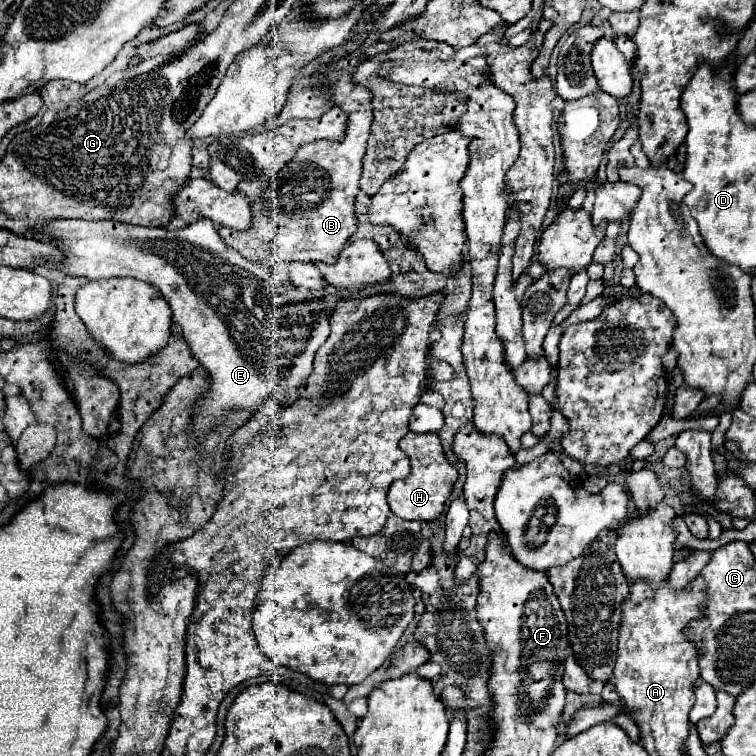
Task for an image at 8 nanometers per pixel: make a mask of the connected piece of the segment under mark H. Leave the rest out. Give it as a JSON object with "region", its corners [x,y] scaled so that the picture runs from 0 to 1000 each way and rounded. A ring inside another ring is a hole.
{"region":[[[541,571],[530,579],[528,593],[541,603],[544,608],[544,627],[536,635],[522,635],[515,643],[515,669],[522,683],[530,683],[536,688],[552,688],[552,690],[570,690],[581,685],[581,680],[589,672],[589,661],[597,656],[599,640],[604,635],[604,622],[591,611],[586,590],[581,585],[578,574],[549,574]]]}

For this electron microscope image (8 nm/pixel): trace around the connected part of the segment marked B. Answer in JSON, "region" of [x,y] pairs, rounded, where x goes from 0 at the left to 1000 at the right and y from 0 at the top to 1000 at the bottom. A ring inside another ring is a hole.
{"region":[[[443,95],[438,101],[438,116],[440,132],[448,143],[454,143],[462,151],[459,164],[459,180],[454,188],[435,188],[435,185],[419,185],[406,193],[398,193],[390,209],[369,228],[382,230],[380,238],[372,246],[356,249],[348,259],[329,259],[335,267],[335,299],[324,307],[311,307],[303,302],[290,302],[290,312],[298,317],[300,325],[311,328],[321,341],[329,347],[351,352],[366,376],[385,378],[380,362],[382,347],[446,347],[454,325],[459,317],[472,307],[472,288],[470,288],[470,259],[475,254],[475,230],[478,230],[478,212],[483,206],[483,190],[488,183],[488,169],[493,159],[493,124],[488,116],[467,111],[464,95]]]}

